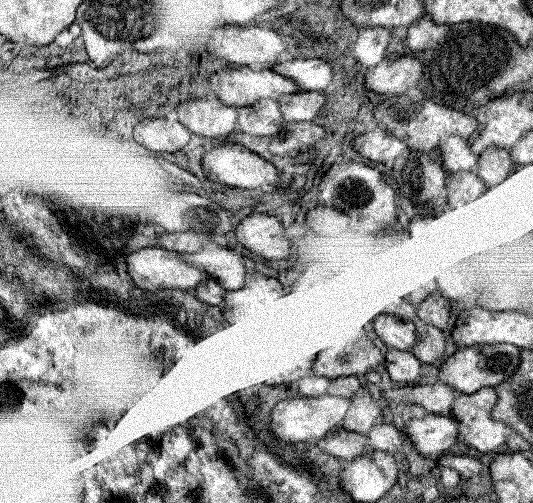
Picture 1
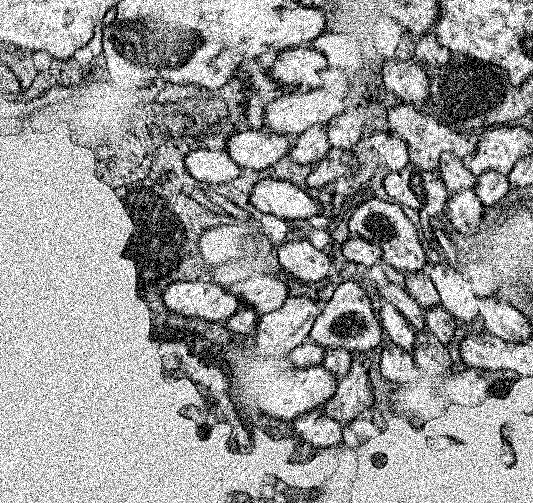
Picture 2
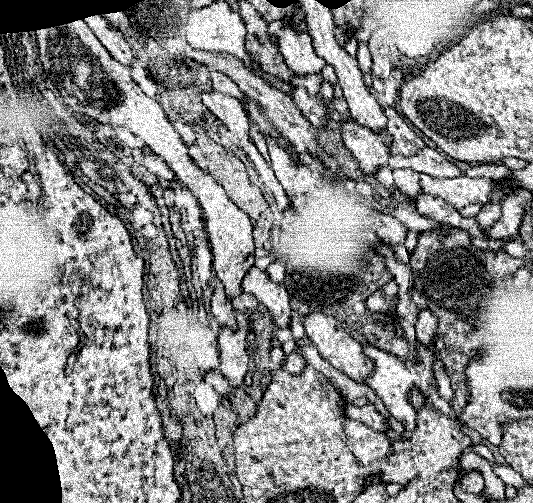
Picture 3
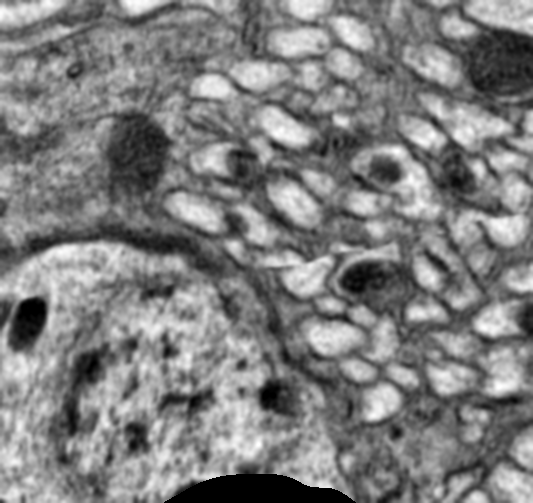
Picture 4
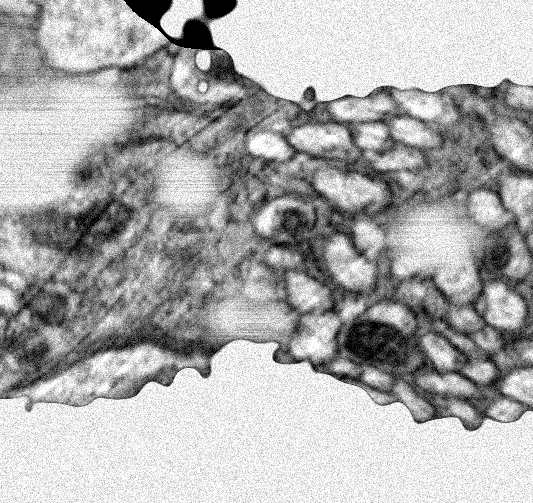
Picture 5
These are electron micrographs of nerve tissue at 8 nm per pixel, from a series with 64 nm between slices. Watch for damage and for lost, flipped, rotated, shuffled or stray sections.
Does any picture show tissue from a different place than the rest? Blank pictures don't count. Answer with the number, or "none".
3

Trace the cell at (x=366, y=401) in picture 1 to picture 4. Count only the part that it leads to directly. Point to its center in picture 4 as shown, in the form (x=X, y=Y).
(x=384, y=340)

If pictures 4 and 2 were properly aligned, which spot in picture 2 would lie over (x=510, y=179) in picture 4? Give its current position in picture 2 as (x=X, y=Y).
(x=468, y=201)

